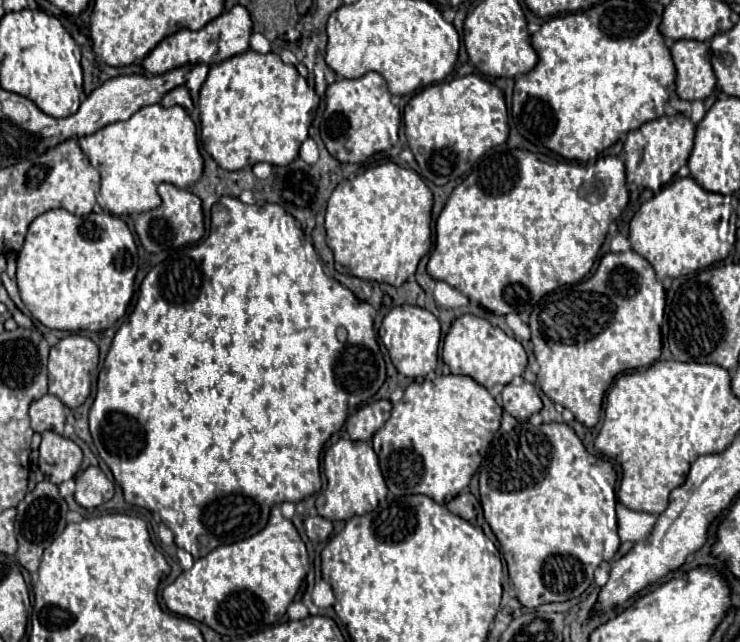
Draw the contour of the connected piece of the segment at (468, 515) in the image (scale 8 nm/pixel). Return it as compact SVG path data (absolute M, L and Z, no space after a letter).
M463 492L463 494L455 496L451 502L447 502L447 508L453 514L457 514L457 516L461 516L465 520L473 520L473 518L477 518L479 504L480 501L471 492Z

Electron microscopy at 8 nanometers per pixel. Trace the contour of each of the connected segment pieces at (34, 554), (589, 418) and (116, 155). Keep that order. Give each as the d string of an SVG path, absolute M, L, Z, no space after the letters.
M43 480L35 486L33 492L29 492L17 506L17 518L15 518L15 536L19 542L17 548L17 560L19 564L29 570L31 574L37 572L43 550L63 532L65 528L65 514L67 514L67 502L59 496L59 488L51 484L49 480Z
M629 250L623 254L605 254L599 260L597 272L573 286L563 286L547 294L531 312L529 328L533 352L539 362L537 386L557 404L569 408L583 426L595 426L599 420L601 404L615 376L629 368L641 368L653 364L661 356L661 328L653 320L657 296L665 296L665 290L653 270L653 266Z
M145 106L125 122L113 122L89 136L79 138L79 146L91 164L99 170L97 203L105 212L117 216L131 216L157 208L161 204L157 194L157 186L161 182L189 188L203 174L197 128L189 114L177 106Z

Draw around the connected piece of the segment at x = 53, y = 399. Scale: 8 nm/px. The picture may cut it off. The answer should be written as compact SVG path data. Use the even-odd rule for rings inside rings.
M45 394L43 398L35 400L29 406L29 416L31 416L31 428L37 434L43 434L45 430L53 430L57 434L63 434L65 406L57 396Z

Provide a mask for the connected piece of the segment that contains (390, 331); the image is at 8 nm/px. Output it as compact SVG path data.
M395 306L385 318L379 328L379 338L383 340L391 362L395 368L409 378L427 376L437 368L437 352L439 352L439 340L441 340L441 324L435 314L421 306Z

